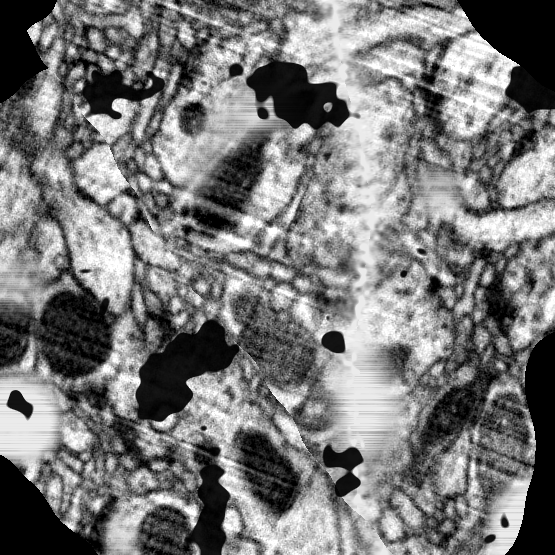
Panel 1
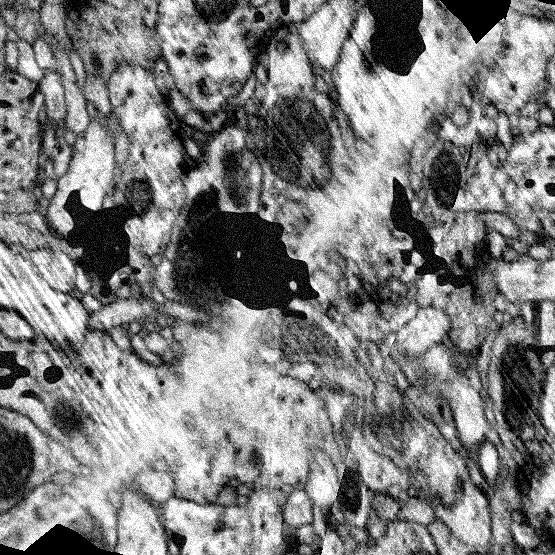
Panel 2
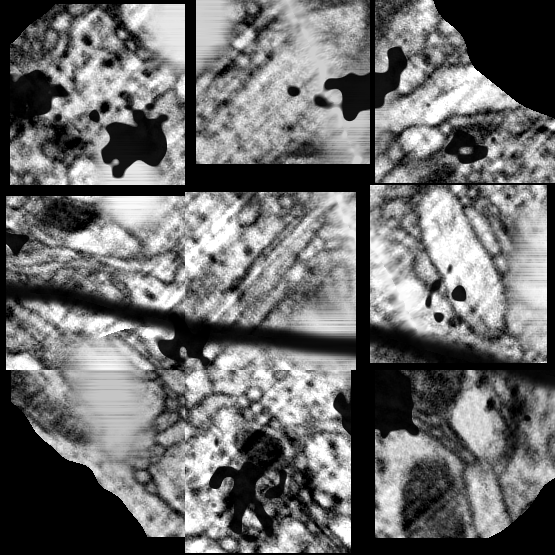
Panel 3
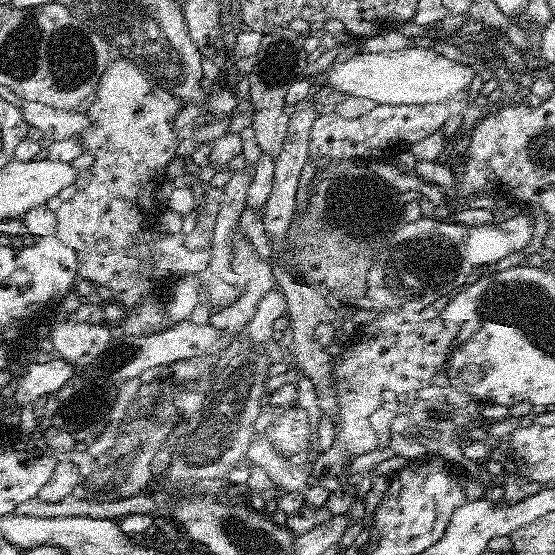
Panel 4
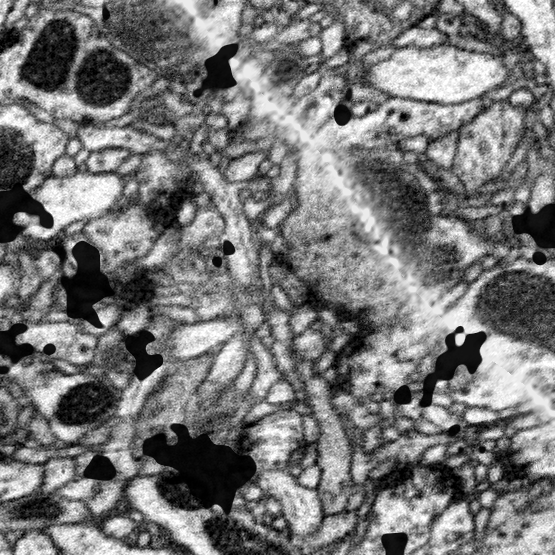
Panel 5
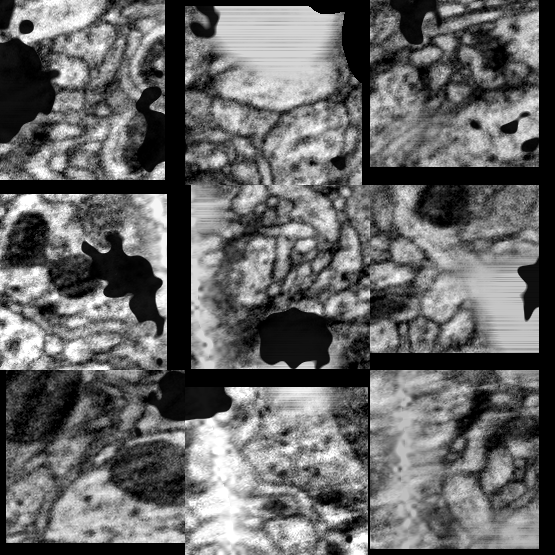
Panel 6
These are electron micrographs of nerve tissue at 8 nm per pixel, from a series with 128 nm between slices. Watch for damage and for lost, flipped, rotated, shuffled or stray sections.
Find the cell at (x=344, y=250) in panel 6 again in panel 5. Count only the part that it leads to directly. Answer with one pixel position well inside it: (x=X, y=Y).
(x=313, y=111)

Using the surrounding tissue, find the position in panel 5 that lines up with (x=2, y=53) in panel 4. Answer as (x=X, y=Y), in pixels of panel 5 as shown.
(x=34, y=67)

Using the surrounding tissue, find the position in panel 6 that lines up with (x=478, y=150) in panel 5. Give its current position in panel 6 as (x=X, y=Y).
(x=293, y=155)

